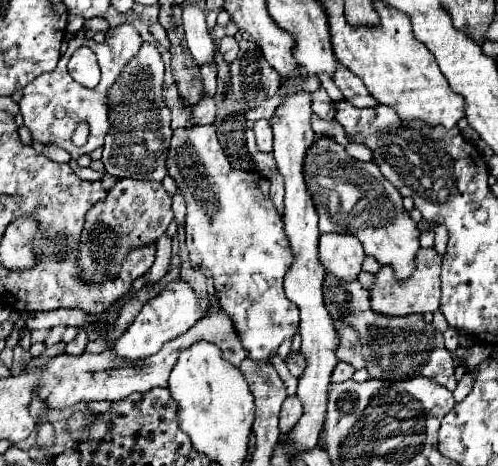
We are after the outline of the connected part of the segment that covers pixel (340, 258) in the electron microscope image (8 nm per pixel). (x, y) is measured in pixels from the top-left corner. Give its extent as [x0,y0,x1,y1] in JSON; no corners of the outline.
[320,233,364,281]

